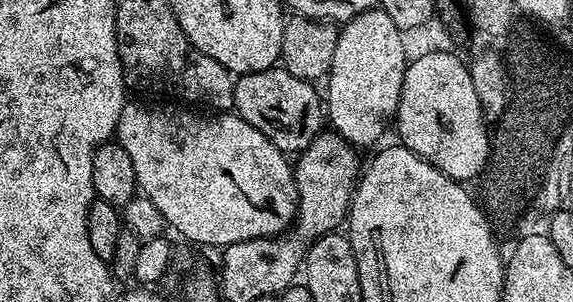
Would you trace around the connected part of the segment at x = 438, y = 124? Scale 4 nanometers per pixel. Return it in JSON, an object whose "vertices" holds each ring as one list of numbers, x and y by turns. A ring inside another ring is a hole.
{"vertices":[[454,50,433,52,408,62,393,127,399,130,398,142,414,155,450,179,468,181,474,175,482,176,491,152,491,135,477,89,473,89,471,68,456,55]]}

